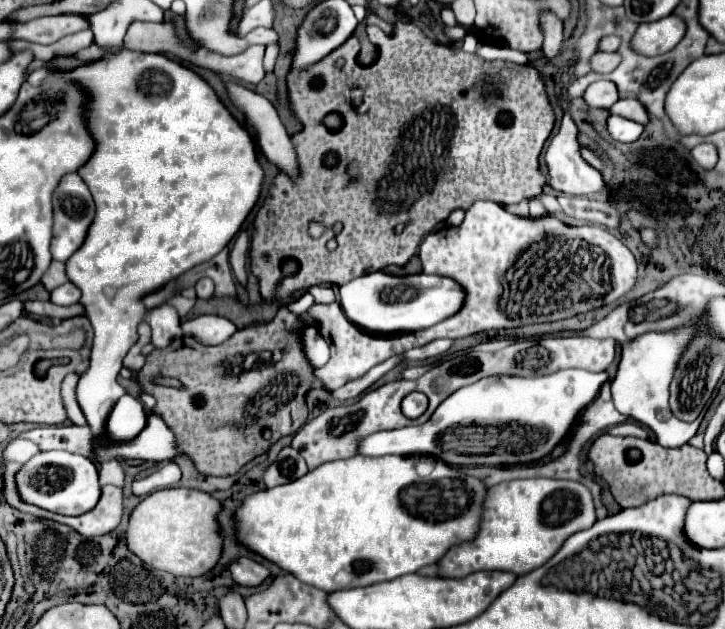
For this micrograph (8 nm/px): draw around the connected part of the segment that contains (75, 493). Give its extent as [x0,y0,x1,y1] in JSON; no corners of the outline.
[15,450,101,516]

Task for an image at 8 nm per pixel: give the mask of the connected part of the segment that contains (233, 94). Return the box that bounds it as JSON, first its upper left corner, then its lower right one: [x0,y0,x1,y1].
[225,82,297,176]

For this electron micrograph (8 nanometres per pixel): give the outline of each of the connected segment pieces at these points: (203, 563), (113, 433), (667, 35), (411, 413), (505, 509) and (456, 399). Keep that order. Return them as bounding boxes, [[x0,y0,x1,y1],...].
[[127,488,221,576],[107,396,147,442],[631,14,685,56],[401,392,427,418],[437,478,595,578],[357,370,607,466]]

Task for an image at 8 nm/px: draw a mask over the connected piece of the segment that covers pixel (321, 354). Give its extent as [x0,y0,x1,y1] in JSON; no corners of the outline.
[299,326,329,370]

